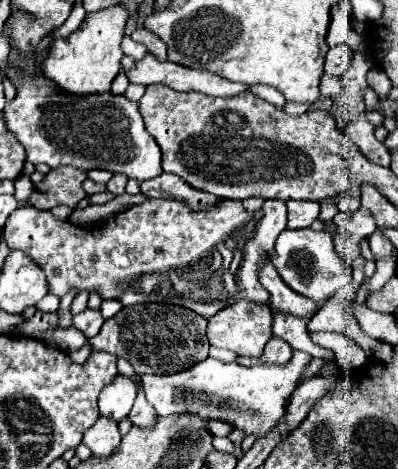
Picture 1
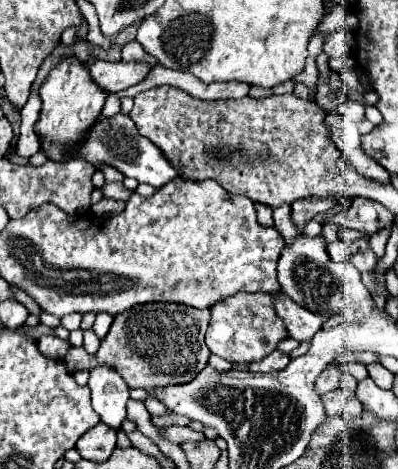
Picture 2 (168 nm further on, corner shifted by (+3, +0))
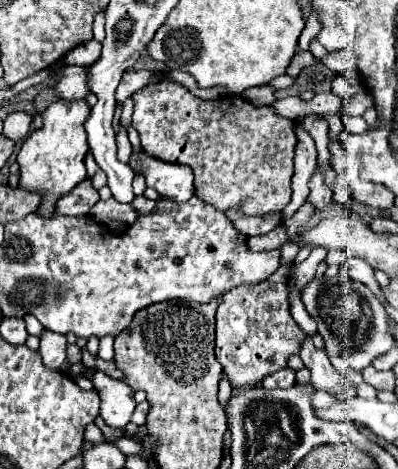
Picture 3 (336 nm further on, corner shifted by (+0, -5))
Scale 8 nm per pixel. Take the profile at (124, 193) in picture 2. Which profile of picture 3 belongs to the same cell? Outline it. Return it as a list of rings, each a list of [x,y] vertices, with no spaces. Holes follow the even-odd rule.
[[[137,196],[135,202],[133,202],[133,208],[135,208],[139,214],[151,214],[151,212],[155,210],[155,206],[157,206],[157,202],[147,200],[145,196]]]

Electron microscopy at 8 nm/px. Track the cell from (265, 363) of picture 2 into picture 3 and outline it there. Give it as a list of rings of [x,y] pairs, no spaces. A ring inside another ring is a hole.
[[[291,368],[287,370],[279,370],[277,374],[271,374],[269,378],[265,378],[263,388],[291,388],[295,384],[295,372]]]

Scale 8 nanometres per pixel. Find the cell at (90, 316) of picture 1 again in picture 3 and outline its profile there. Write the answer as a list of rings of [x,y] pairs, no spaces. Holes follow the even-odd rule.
[[[101,370],[95,372],[93,384],[97,386],[101,396],[101,416],[105,424],[111,428],[123,430],[129,424],[131,414],[135,410],[133,390],[127,384],[109,378]]]

